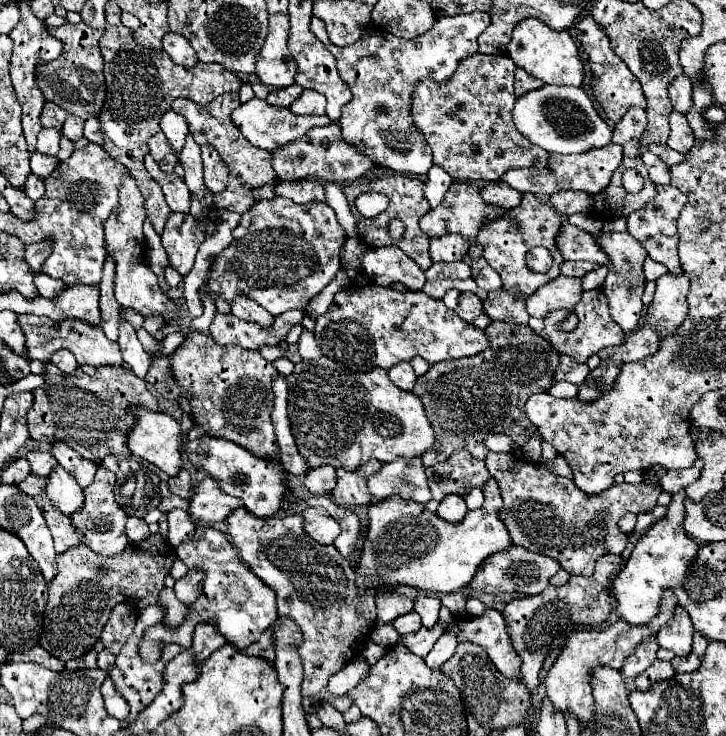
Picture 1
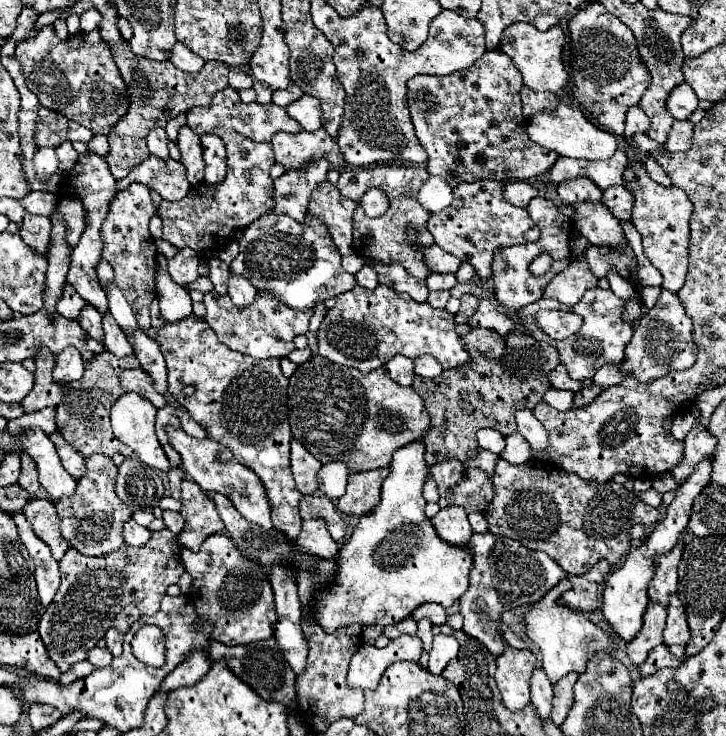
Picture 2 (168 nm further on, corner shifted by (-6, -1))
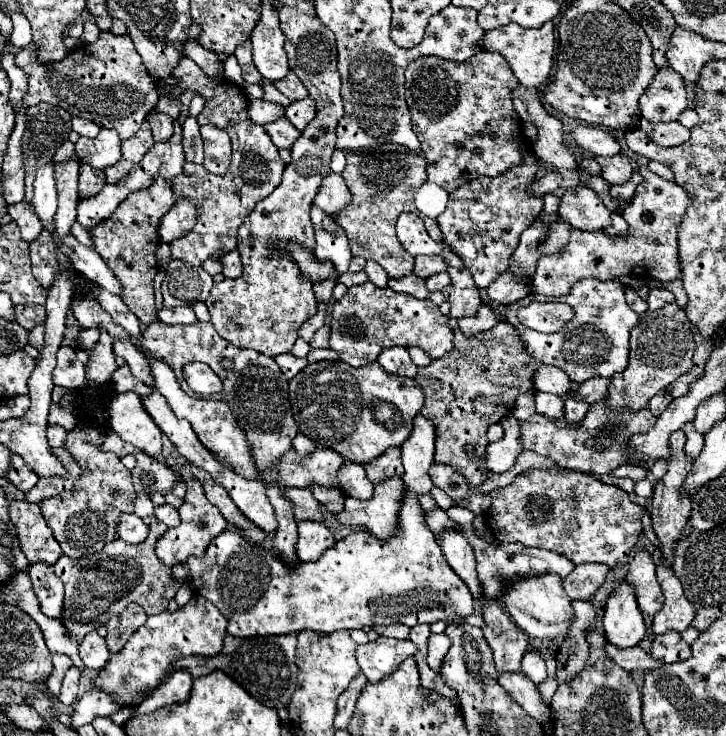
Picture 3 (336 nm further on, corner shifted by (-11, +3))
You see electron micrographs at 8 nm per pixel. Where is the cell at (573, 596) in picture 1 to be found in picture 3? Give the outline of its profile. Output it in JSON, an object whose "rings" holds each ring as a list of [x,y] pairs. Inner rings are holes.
{"rings":[[[580,564],[566,578],[562,578],[564,590],[572,600],[592,600],[608,572],[610,568],[606,564]]]}

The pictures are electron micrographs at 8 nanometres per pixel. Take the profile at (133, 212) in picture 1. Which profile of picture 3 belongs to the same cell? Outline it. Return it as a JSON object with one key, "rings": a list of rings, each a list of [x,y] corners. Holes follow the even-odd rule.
{"rings":[[[156,178],[150,188],[132,192],[118,208],[116,212],[94,226],[90,230],[94,238],[96,252],[108,262],[116,278],[120,278],[124,288],[124,304],[140,318],[142,324],[152,324],[158,320],[158,310],[154,306],[154,276],[158,274],[158,262],[156,262],[156,248],[160,244],[158,238],[158,224],[160,218],[174,206],[172,186],[170,182],[164,182],[162,178]]]}

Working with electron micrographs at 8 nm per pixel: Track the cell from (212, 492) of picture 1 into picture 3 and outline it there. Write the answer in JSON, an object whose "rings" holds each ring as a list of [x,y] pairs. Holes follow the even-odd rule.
{"rings":[[[190,478],[190,480],[184,480],[184,482],[186,482],[188,490],[186,490],[186,496],[184,496],[184,504],[178,508],[182,522],[180,522],[178,528],[170,528],[156,542],[156,556],[160,556],[160,560],[166,566],[182,564],[188,556],[204,556],[204,550],[210,544],[210,540],[216,538],[218,534],[222,534],[226,530],[226,526],[228,526],[228,522],[224,520],[220,510],[206,500],[202,484],[196,478]]]}

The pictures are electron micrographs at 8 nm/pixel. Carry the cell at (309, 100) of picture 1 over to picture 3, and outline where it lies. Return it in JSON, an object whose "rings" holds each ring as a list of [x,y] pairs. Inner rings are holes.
{"rings":[[[304,98],[304,100],[296,100],[286,108],[286,118],[298,128],[304,130],[316,116],[316,102],[312,102],[312,98]]]}

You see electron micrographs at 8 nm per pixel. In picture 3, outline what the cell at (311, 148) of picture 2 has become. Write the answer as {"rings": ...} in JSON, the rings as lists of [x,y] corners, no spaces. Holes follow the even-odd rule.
{"rings":[[[280,118],[268,126],[264,126],[264,130],[270,134],[272,142],[278,146],[278,148],[292,148],[294,142],[300,138],[300,130],[296,130],[286,118]]]}

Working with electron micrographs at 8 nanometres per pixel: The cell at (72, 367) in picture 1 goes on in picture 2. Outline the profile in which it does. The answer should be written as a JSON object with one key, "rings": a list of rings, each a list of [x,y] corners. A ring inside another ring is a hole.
{"rings":[[[67,348],[55,356],[55,370],[53,370],[55,382],[63,382],[63,384],[75,382],[83,376],[83,370],[85,366],[83,366],[83,358],[79,350]]]}

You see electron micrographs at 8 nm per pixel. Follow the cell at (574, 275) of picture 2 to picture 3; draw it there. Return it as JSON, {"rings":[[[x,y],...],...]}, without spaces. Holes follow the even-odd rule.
{"rings":[[[646,166],[638,168],[640,176],[644,178],[636,186],[634,200],[624,208],[622,216],[632,226],[632,234],[628,234],[628,242],[612,242],[602,230],[598,232],[580,232],[572,230],[570,242],[564,254],[558,256],[544,256],[536,268],[532,278],[532,292],[542,296],[566,296],[570,288],[582,278],[598,278],[598,280],[612,280],[616,276],[640,276],[646,274],[656,280],[676,280],[680,276],[680,256],[678,256],[678,232],[684,220],[686,208],[690,206],[692,198],[684,194],[676,182],[668,182]]]}

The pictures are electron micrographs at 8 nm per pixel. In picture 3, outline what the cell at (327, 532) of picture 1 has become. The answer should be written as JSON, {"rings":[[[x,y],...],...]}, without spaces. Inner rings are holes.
{"rings":[[[298,522],[298,544],[296,544],[296,552],[298,558],[302,562],[312,562],[318,560],[328,548],[332,548],[336,544],[332,532],[320,524],[320,522]]]}

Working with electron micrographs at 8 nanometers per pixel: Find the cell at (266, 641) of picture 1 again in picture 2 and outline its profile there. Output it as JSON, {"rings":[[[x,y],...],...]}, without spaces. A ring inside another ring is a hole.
{"rings":[[[267,638],[261,642],[251,642],[251,644],[243,644],[243,646],[223,646],[221,642],[211,642],[209,648],[209,656],[211,660],[225,660],[227,668],[241,678],[243,682],[247,682],[247,686],[251,686],[263,700],[269,702],[279,702],[283,706],[293,706],[295,704],[295,672],[291,670],[289,662],[283,658],[281,650],[275,644],[275,638]]]}

